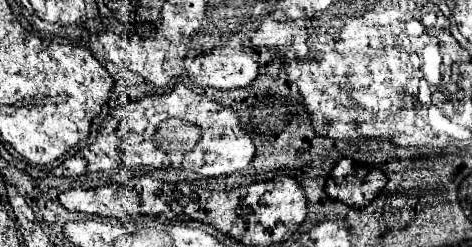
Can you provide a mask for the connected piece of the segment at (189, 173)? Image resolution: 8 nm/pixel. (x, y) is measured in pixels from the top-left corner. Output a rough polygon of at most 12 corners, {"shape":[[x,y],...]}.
{"shape":[[177,84],[113,110],[52,174],[247,168],[237,112]]}

